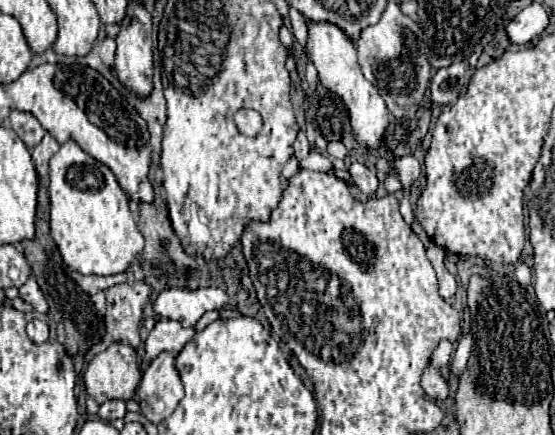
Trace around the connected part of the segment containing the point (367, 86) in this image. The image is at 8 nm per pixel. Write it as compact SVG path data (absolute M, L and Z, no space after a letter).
M308 22L308 50L310 60L314 62L318 70L320 82L334 94L342 98L342 102L348 108L350 124L354 138L368 150L378 150L384 142L384 136L390 126L390 116L386 110L386 104L378 90L362 76L362 70L356 60L356 48L346 38L346 34L340 28L334 28L334 24L310 24Z

